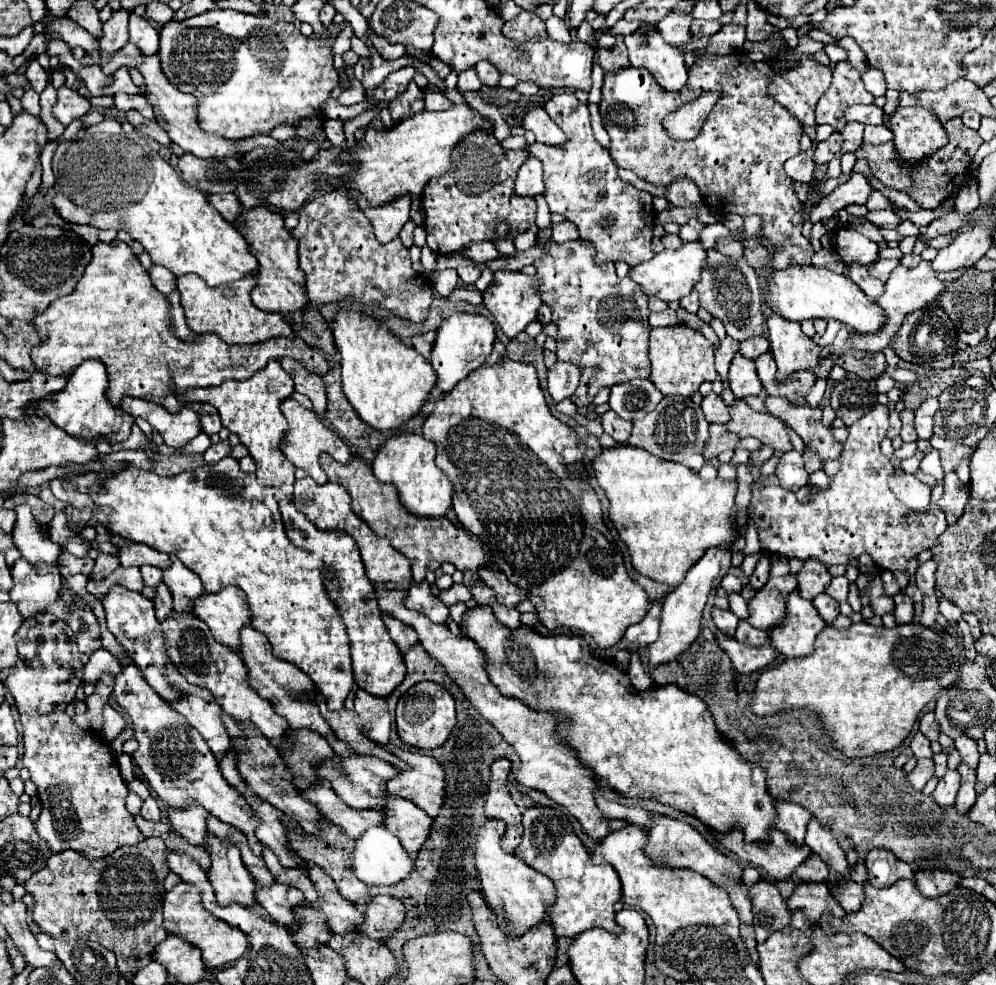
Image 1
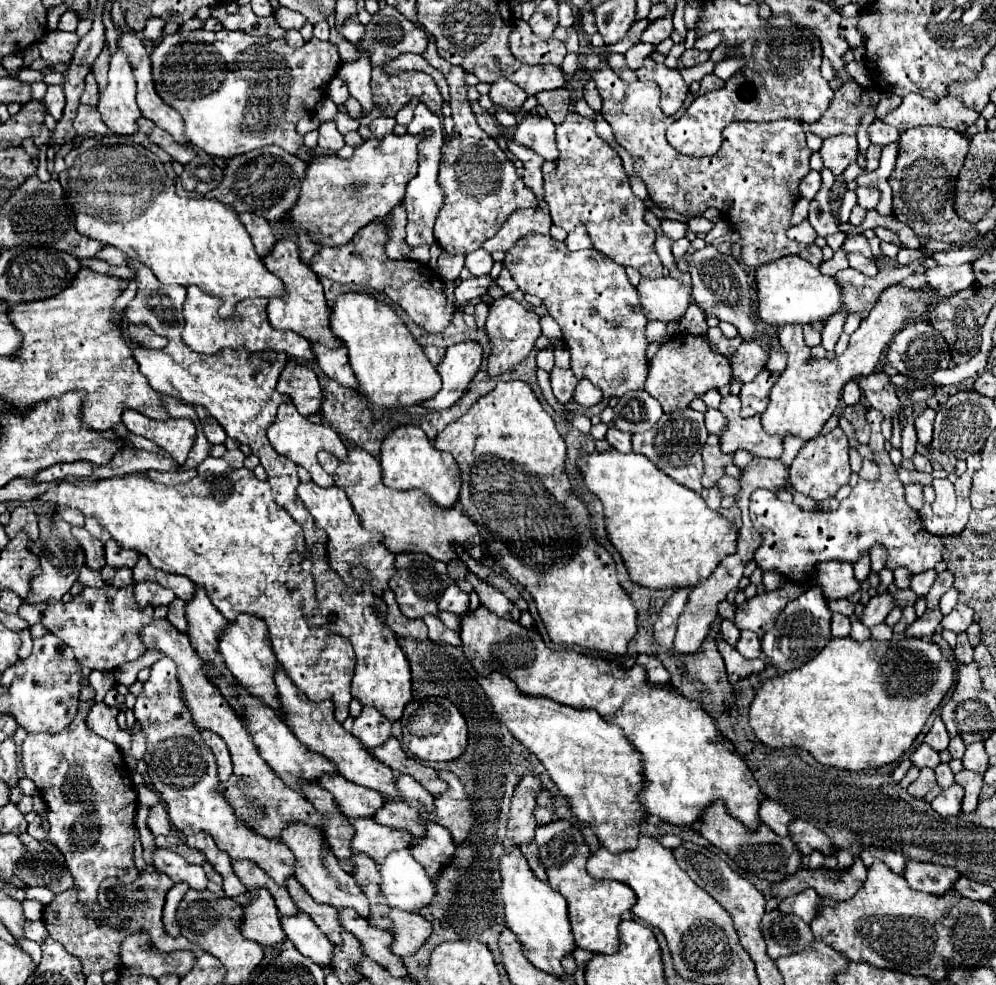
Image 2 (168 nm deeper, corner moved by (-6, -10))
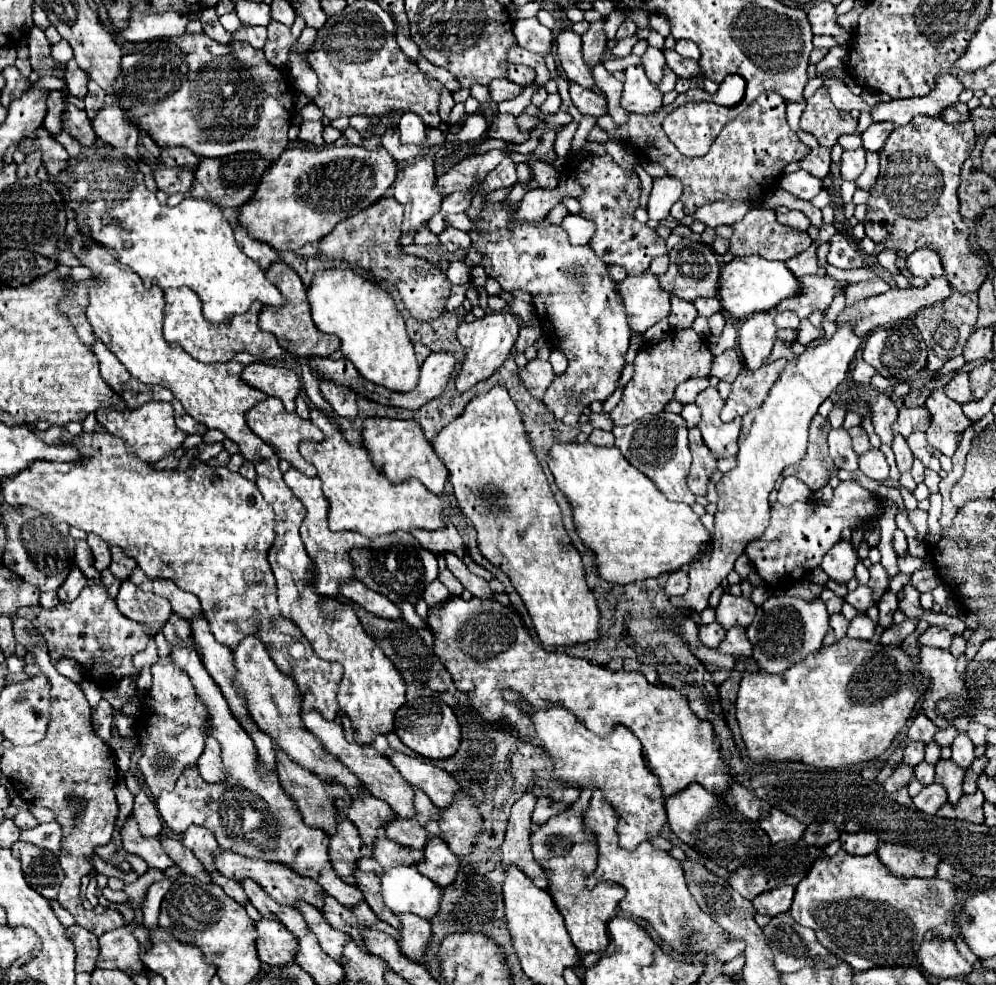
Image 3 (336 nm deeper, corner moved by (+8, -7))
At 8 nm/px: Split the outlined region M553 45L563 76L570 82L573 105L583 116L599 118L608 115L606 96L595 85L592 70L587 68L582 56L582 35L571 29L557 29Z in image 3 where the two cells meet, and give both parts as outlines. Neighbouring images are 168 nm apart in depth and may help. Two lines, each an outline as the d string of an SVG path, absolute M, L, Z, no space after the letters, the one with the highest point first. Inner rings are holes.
M557 29L554 36L554 49L562 67L563 76L569 81L578 83L581 87L591 88L599 91L592 70L582 56L582 35L574 33L571 29Z
M570 82L569 93L573 105L583 116L604 117L608 115L606 96L591 88L581 87L578 83Z

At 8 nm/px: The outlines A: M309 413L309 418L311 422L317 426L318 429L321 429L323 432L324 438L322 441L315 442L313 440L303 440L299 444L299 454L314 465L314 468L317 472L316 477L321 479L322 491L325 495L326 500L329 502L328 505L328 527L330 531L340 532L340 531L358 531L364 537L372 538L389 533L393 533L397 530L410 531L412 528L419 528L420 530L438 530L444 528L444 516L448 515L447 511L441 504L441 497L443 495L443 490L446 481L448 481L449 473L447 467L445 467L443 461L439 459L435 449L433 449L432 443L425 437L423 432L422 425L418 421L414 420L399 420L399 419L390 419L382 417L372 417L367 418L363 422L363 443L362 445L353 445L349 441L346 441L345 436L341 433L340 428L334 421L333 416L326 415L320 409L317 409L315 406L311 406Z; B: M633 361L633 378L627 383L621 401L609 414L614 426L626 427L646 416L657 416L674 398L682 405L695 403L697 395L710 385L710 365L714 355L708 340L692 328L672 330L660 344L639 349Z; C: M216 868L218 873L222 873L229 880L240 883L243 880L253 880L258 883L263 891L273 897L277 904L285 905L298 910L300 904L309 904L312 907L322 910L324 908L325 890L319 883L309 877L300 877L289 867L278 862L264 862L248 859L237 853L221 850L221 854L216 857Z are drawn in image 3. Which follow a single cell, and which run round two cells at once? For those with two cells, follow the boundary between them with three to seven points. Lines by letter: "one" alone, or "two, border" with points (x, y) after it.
A: two, border (362, 445), (368, 450), (373, 464), (391, 481), (416, 478), (428, 490), (439, 496)
B: two, border (707, 378), (702, 376), (683, 380), (674, 389), (674, 397)
C: one

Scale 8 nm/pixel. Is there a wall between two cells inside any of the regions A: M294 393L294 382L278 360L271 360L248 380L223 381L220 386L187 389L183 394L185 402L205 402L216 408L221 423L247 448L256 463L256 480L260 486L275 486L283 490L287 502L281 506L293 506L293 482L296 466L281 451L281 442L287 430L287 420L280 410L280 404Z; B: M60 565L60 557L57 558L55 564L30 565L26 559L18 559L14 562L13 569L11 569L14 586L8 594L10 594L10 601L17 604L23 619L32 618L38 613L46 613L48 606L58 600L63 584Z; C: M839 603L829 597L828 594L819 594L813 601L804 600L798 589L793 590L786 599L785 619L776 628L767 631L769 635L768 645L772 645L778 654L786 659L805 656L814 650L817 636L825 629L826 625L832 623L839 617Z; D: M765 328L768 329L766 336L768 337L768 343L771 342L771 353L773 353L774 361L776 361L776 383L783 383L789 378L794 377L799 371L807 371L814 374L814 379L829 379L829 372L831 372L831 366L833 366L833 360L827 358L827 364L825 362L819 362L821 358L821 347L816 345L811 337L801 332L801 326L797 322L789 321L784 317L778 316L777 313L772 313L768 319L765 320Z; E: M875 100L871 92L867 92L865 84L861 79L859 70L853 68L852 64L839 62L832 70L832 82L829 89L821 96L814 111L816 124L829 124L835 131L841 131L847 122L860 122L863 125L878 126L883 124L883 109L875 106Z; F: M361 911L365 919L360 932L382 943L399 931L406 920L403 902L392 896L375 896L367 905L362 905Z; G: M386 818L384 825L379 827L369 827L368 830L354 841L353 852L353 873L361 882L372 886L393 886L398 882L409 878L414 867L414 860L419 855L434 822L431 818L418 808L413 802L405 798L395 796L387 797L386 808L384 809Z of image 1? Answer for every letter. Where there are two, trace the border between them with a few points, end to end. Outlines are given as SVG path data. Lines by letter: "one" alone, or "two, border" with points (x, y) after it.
A: one
B: one
C: two, border (813, 601), (814, 607), (826, 624)
D: one
E: two, border (873, 104), (850, 105), (843, 112), (843, 116), (847, 121)
F: one
G: two, border (384, 824), (399, 842), (413, 860)

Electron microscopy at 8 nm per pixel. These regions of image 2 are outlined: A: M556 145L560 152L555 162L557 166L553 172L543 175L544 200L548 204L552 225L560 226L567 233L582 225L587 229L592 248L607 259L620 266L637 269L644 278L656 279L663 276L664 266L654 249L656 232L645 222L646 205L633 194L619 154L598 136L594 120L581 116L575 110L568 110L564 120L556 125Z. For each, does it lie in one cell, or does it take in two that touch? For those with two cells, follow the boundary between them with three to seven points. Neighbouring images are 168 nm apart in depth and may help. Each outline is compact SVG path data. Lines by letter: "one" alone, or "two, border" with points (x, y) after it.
A: one

